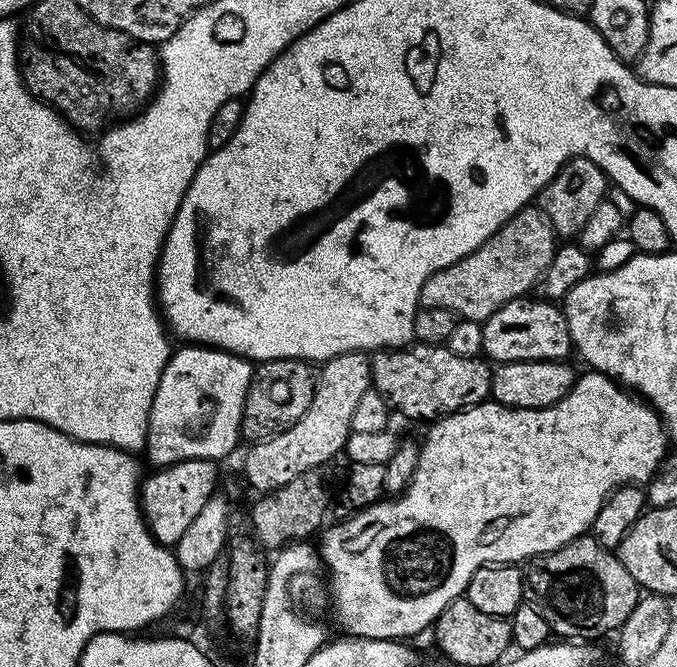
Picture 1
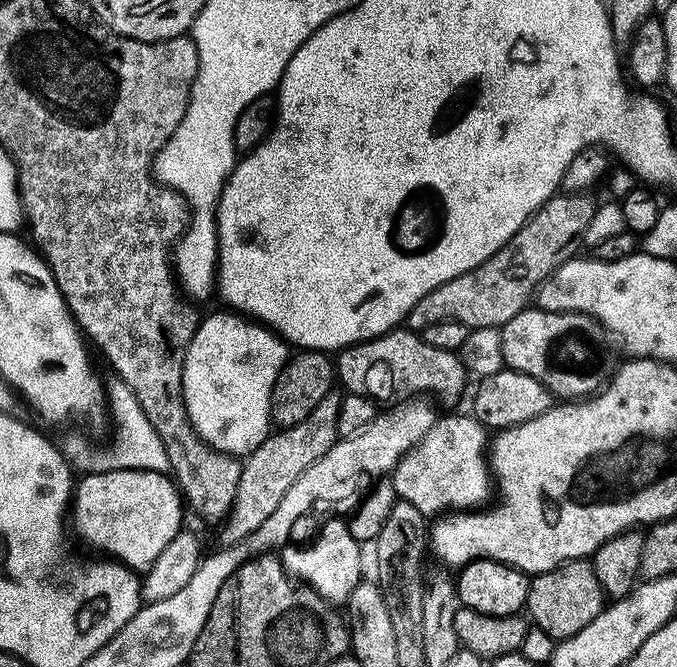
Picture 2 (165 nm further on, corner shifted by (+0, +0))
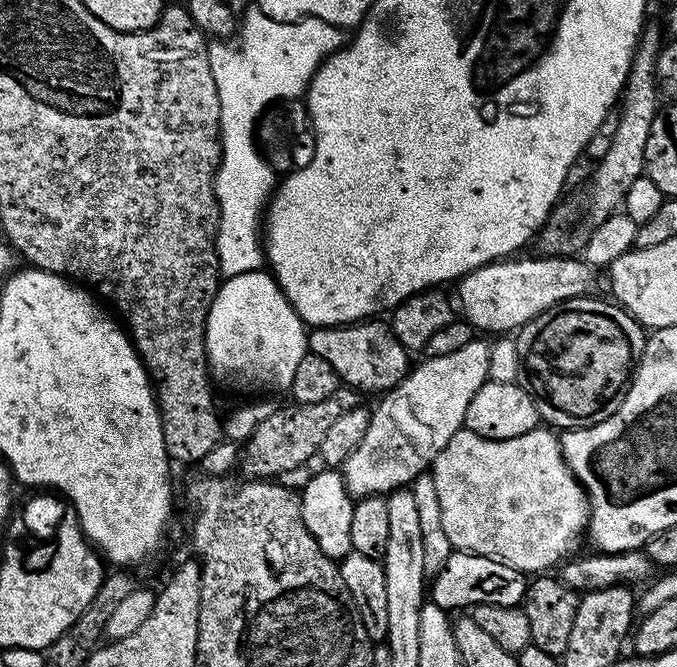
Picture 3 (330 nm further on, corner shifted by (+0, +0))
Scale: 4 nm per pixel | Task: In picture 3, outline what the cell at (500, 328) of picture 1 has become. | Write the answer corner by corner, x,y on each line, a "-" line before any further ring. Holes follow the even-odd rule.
585,294
563,300
538,314
515,333
514,339
518,346
522,383
536,400
541,421
553,429
567,430
589,428
618,410
644,353
646,332
627,310
611,299
595,300
592,294

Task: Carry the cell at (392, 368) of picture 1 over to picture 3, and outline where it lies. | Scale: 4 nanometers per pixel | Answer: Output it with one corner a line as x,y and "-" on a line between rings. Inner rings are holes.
369,318
363,322
345,324
338,328
312,328
308,332
308,350
318,354
318,358
322,358
325,362
330,362
330,366
334,366
334,374
338,374
341,385
354,388
361,394
367,394
367,392
386,393
391,388
395,388
397,384
401,384
404,377
408,375
410,353
407,348
402,346
402,342
398,342
391,327
385,321
383,324
380,320
383,319

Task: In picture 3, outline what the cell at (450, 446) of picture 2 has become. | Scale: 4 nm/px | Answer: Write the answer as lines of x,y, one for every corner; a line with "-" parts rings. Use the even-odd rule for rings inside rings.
544,426
505,440
482,438
463,427
436,455
430,475
438,490
446,538
450,538
453,549
501,560
525,574
544,574
551,569
548,568
551,564
559,565
573,551
571,548
580,536
582,540
588,527
588,495
568,468
557,433

